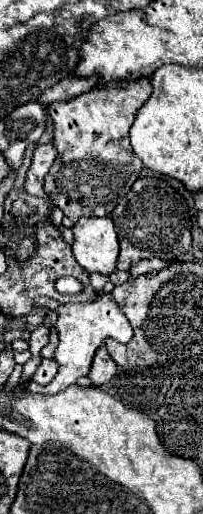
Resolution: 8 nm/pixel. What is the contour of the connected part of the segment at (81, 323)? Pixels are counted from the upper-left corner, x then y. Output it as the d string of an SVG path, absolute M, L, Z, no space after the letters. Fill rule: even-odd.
M109 281L103 288L103 295L91 303L69 303L59 305L57 309L57 321L55 331L59 335L59 345L53 353L53 359L59 365L57 375L47 387L41 387L41 393L59 393L65 387L73 385L79 377L85 377L91 369L91 361L95 351L105 343L105 339L117 339L119 343L131 341L131 325L127 323L127 317L121 313L119 305L111 298L114 284Z

